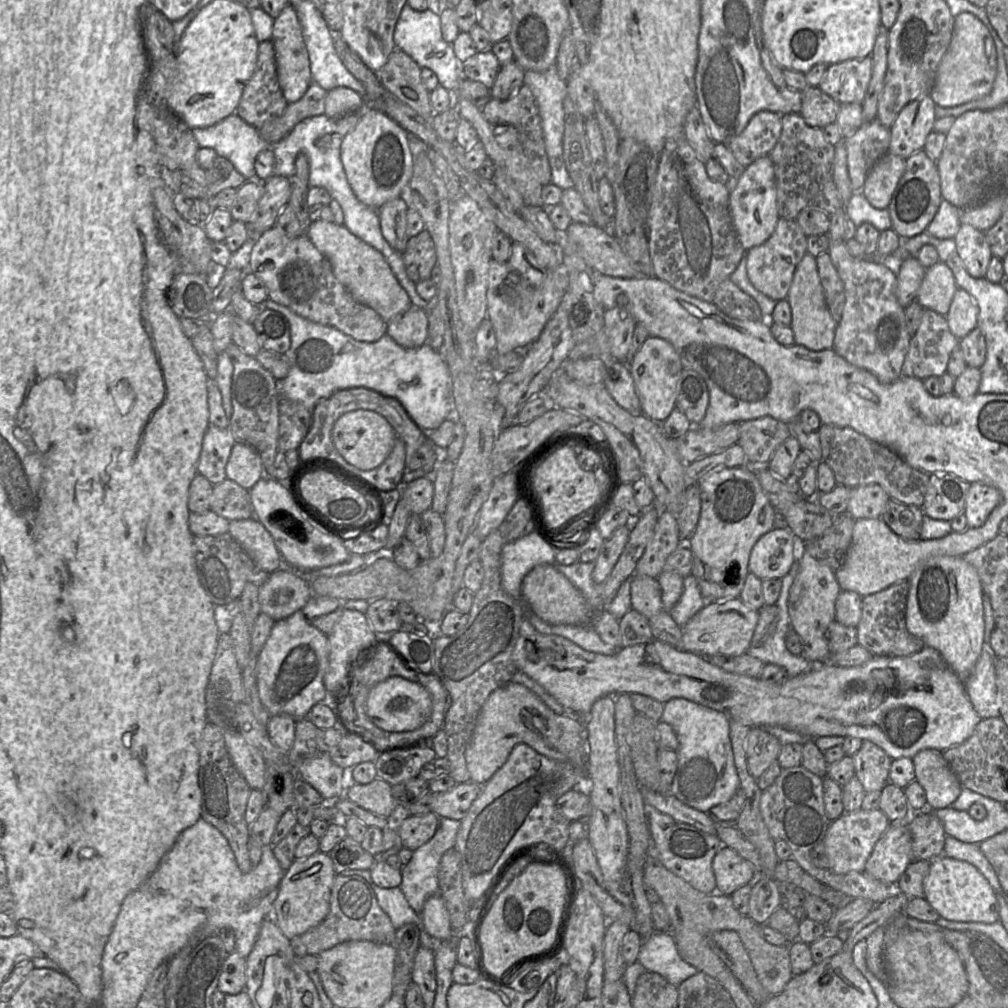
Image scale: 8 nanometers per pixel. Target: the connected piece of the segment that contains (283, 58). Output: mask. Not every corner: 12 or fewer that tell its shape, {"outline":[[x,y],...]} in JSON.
{"outline":[[296,10],[274,19],[271,42],[288,104],[300,100],[312,76]]}

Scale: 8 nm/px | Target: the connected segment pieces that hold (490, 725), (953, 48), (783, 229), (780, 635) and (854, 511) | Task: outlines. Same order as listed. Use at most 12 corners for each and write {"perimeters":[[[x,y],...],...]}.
{"perimeters":[[[509,682],[483,704],[465,750],[484,785],[525,743],[584,768],[585,727]],[[974,14],[954,17],[953,37],[930,96],[956,107],[987,96],[994,41]],[[794,219],[746,250],[747,275],[769,298],[787,298],[807,236]],[[795,561],[773,605],[759,610],[747,653],[795,677],[814,665],[786,647],[789,590]],[[877,484],[851,488],[847,513],[881,518],[889,495]]]}

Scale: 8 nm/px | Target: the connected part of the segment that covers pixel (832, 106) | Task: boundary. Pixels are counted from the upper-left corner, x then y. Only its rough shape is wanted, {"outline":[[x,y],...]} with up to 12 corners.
{"outline":[[818,86],[803,91],[800,114],[811,127],[836,122],[841,104]]}

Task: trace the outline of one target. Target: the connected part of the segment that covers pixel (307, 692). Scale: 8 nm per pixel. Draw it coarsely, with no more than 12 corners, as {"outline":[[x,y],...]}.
{"outline":[[302,610],[277,620],[257,658],[273,715],[328,701],[327,635]]}

